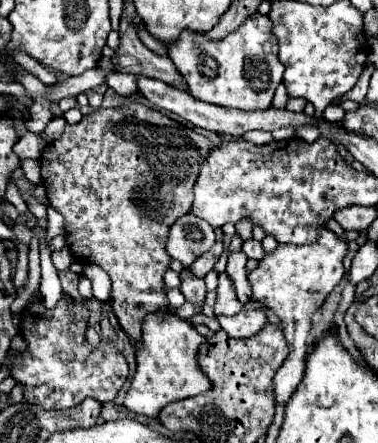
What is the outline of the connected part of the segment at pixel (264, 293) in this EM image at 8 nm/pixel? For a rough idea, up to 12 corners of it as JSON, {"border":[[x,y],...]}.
{"border":[[347,241],[279,243],[247,275],[279,317],[289,357],[273,379],[287,405],[305,377],[313,313],[345,275]]}

